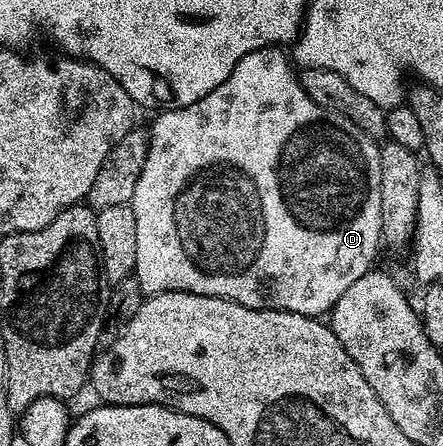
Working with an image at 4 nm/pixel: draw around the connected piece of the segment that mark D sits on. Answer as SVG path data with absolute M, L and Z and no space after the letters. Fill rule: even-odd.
M280 47L260 48L247 54L231 70L231 74L211 94L191 102L191 106L170 108L147 128L149 149L147 162L143 162L143 174L135 182L135 194L131 207L135 214L135 266L134 273L142 293L190 292L200 296L214 296L242 304L248 308L274 308L277 312L298 312L318 318L332 313L335 302L343 298L351 282L359 282L363 274L373 267L377 247L382 247L381 207L379 206L379 174L381 173L381 149L355 122L338 112L319 106L303 90L300 75Z

